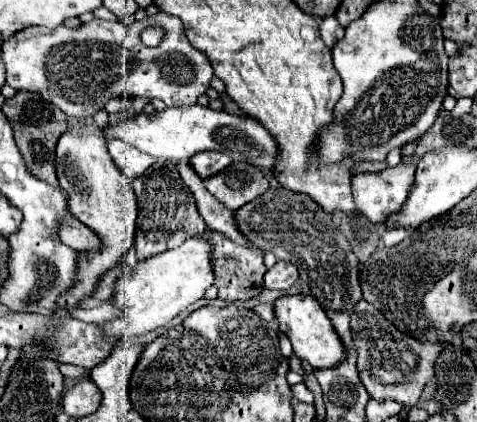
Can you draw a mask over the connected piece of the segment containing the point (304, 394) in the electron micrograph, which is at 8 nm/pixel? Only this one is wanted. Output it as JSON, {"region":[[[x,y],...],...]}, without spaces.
{"region":[[[304,382],[294,384],[294,386],[292,386],[292,394],[294,394],[298,400],[306,402],[306,404],[312,404],[312,402],[314,402],[314,396],[312,396],[312,392],[306,388],[306,384],[304,384]]]}

